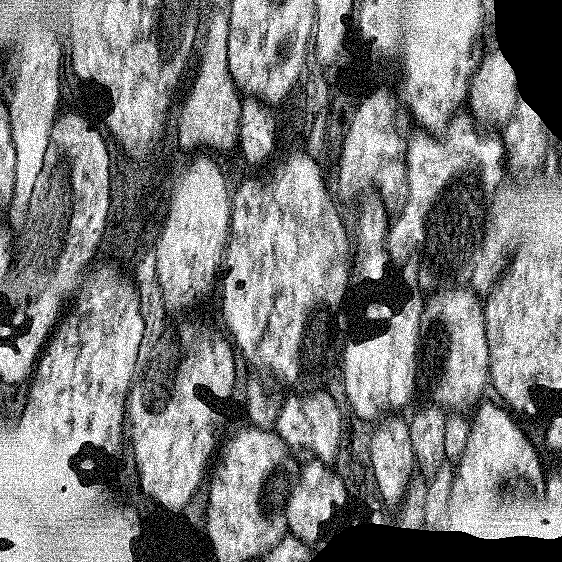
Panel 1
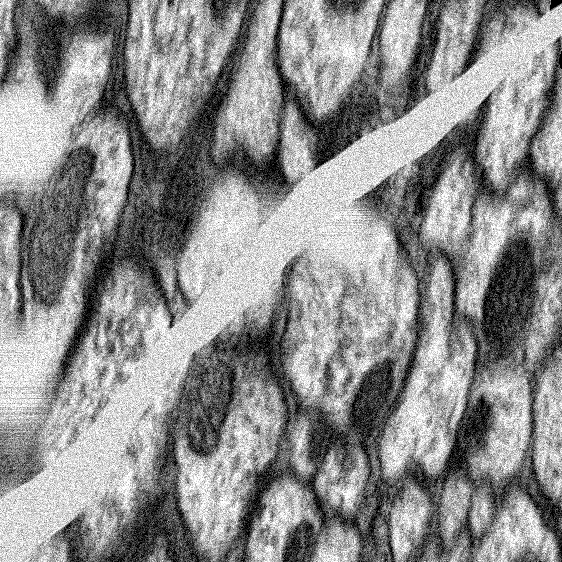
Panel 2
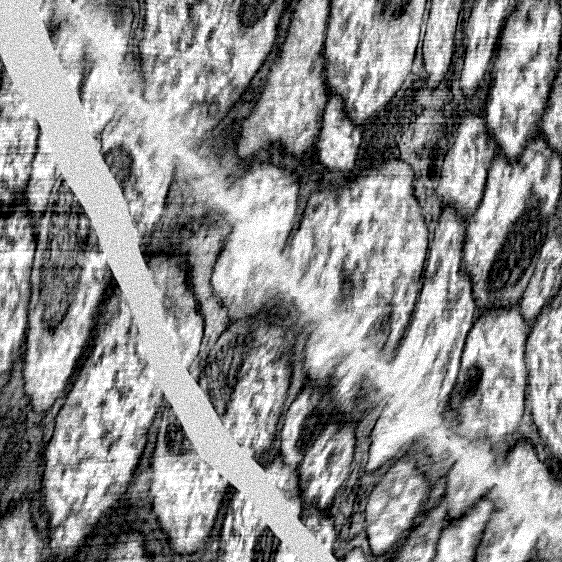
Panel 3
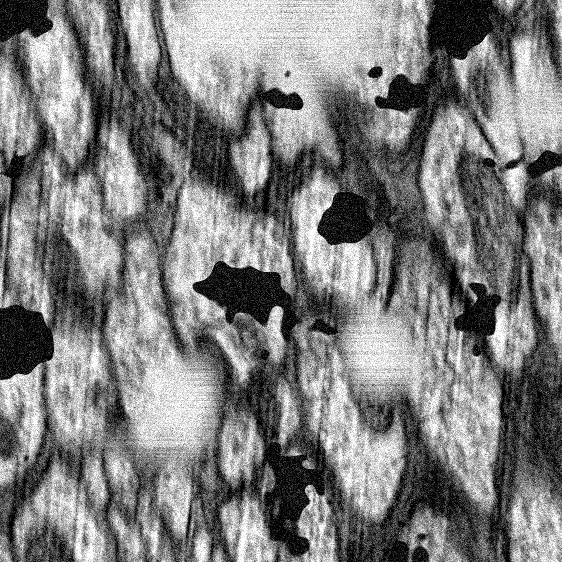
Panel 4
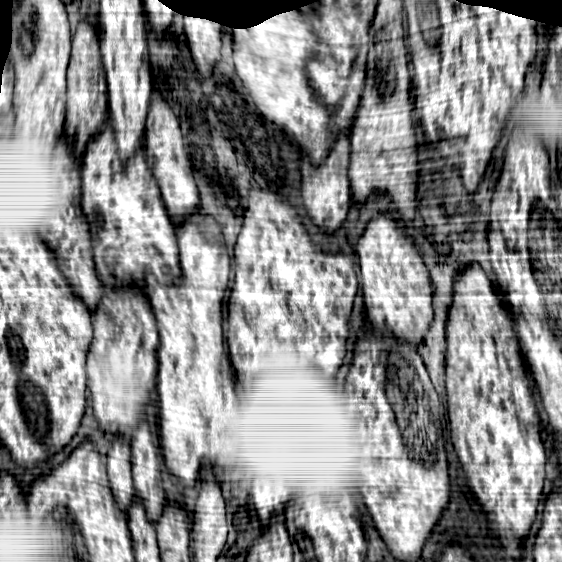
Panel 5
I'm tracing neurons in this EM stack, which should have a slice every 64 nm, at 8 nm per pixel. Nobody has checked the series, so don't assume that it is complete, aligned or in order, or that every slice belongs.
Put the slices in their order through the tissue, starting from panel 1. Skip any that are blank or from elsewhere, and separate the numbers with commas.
1, 2, 3, 4, 5

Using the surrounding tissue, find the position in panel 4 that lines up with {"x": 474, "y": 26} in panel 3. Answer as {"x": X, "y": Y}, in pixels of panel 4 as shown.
{"x": 103, "y": 35}

